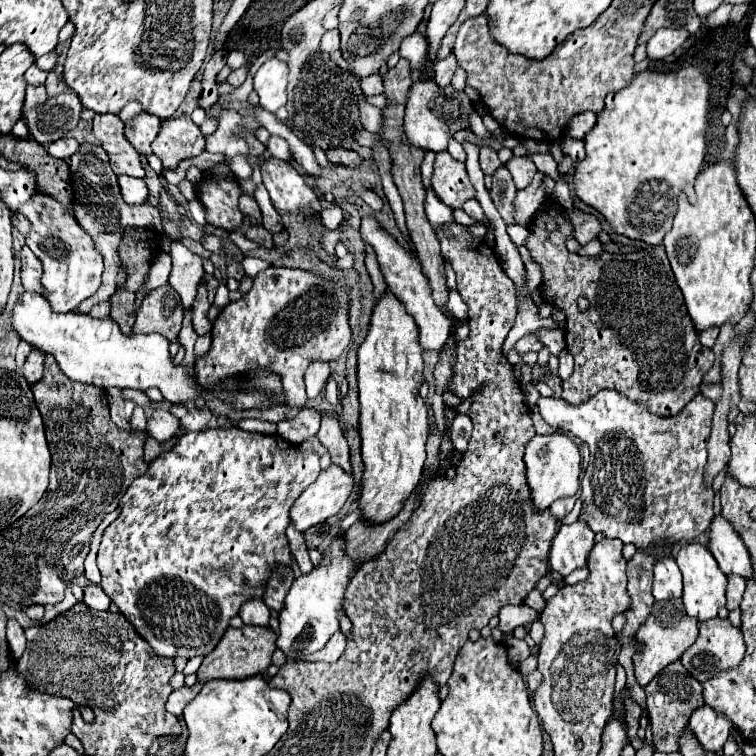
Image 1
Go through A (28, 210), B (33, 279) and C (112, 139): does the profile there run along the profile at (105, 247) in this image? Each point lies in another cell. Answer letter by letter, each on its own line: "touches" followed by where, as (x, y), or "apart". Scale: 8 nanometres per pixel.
A: touches (97, 251)
B: apart
C: touches (108, 158)

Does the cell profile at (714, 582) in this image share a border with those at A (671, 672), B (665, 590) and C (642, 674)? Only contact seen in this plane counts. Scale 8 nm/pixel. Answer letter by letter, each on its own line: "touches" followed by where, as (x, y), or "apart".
A: apart
B: touches (681, 574)
C: touches (686, 613)

